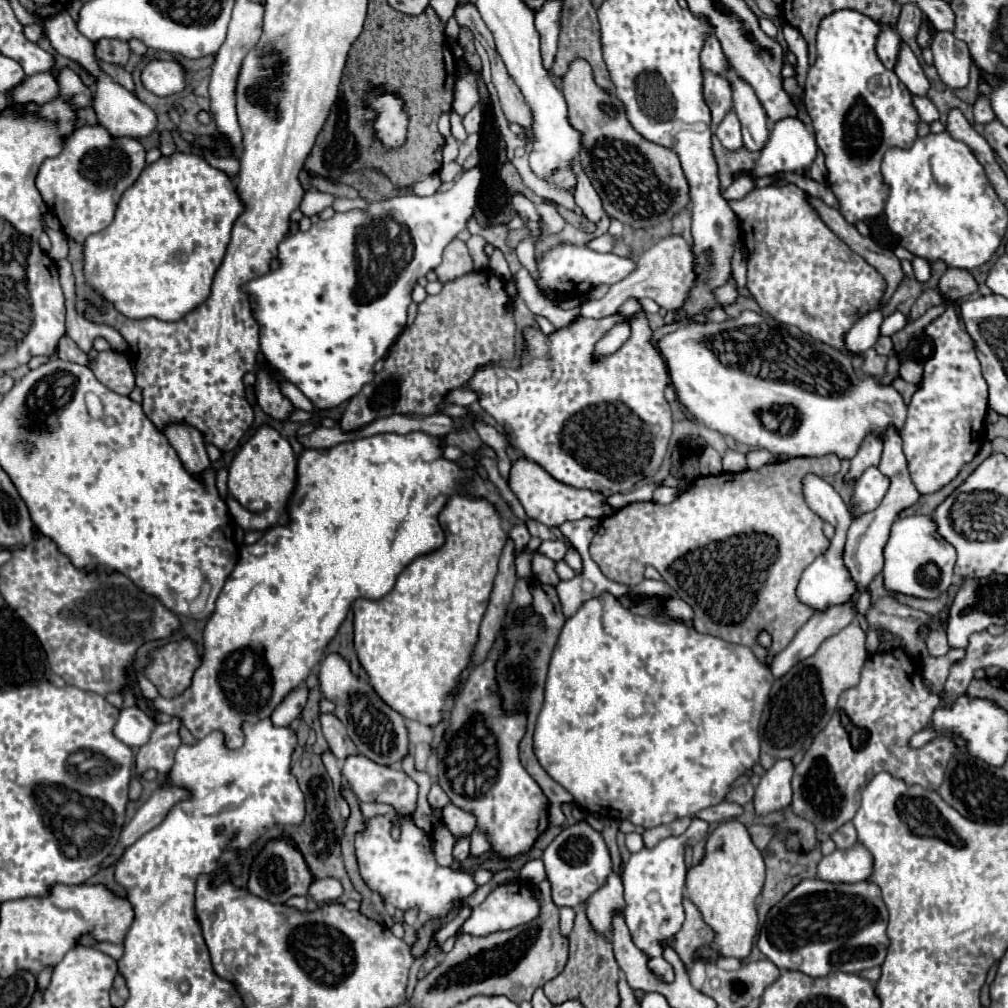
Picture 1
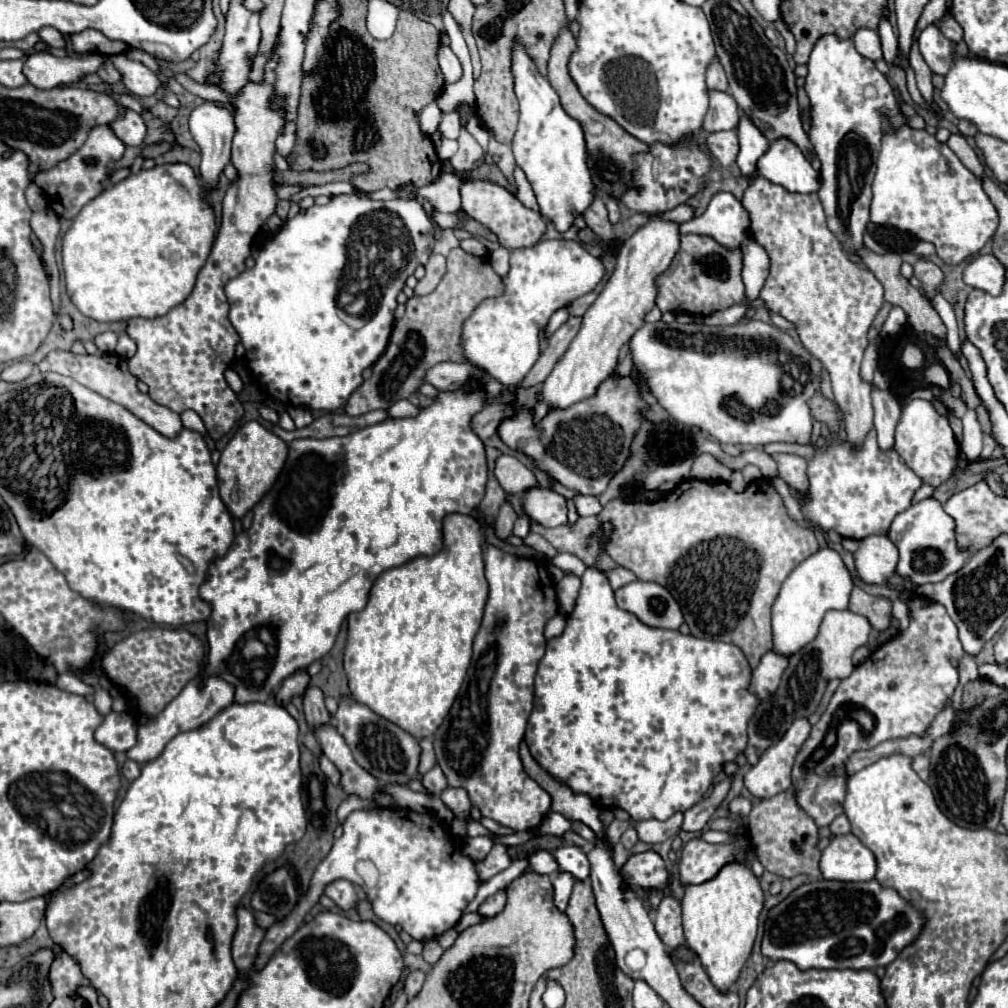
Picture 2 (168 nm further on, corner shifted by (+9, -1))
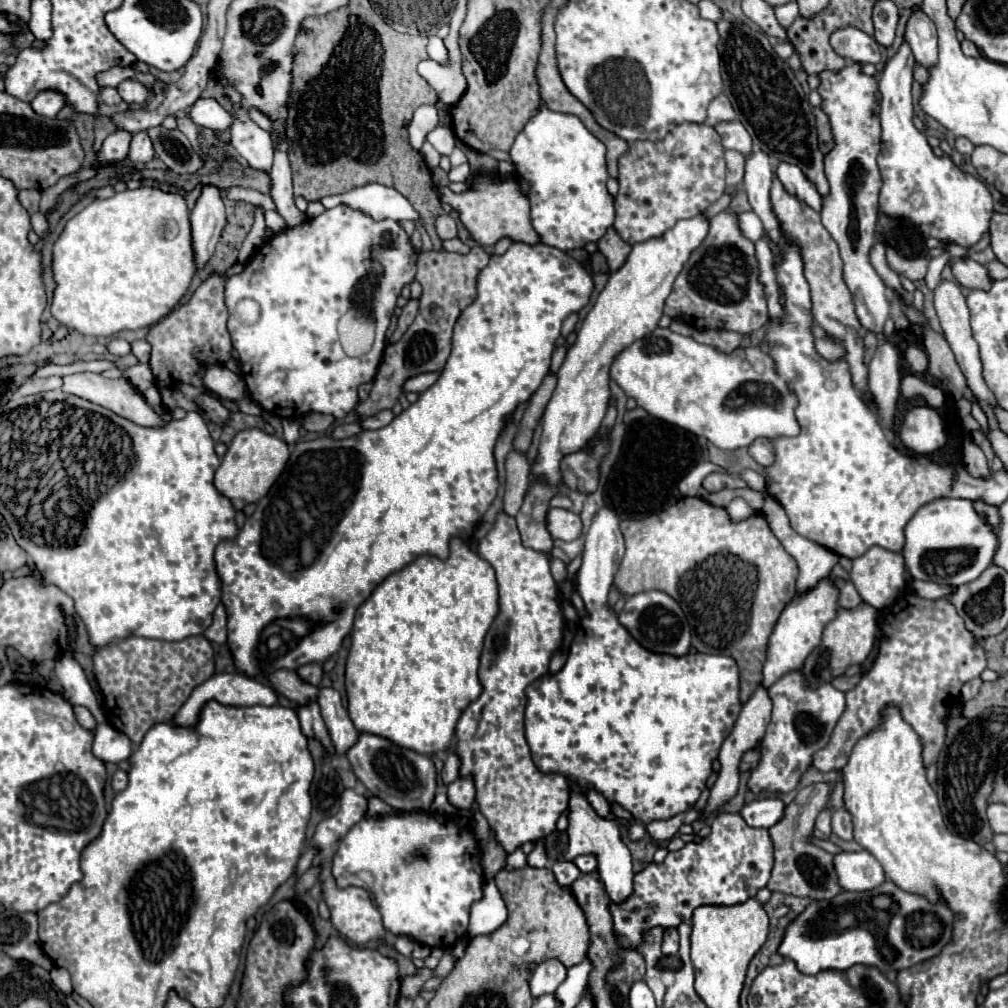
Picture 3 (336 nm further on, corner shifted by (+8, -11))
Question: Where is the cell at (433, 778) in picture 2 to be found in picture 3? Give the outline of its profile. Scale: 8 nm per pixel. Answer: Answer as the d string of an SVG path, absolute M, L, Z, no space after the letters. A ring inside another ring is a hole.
M451 750L447 760L445 760L445 766L443 766L443 772L441 772L441 778L445 784L451 784L455 778L459 776L459 756Z

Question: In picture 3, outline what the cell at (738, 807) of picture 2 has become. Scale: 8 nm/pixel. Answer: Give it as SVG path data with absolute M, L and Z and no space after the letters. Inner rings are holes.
M779 798L753 800L741 808L743 820L755 828L775 826L783 818L783 812L785 812L785 802Z

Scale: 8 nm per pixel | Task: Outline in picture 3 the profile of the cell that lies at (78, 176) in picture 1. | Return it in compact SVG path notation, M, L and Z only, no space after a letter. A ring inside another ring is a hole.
M117 130L115 134L105 138L105 142L99 150L99 160L101 162L111 162L111 160L127 158L129 144L131 144L131 134L127 130Z

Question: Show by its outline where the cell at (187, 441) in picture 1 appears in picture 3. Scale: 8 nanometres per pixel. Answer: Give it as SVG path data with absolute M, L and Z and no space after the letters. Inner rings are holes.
M91 372L71 374L71 376L63 378L63 392L79 396L83 400L89 400L93 404L99 404L99 406L103 406L103 408L139 424L139 426L161 426L163 424L163 420L155 414L155 410L143 400L143 396L133 386L129 386L129 382L125 378L109 380L109 378L103 378L101 374L91 374Z

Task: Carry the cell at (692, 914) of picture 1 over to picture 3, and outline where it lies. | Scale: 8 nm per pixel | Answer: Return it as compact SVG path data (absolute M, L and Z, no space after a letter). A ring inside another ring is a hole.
M667 930L663 936L663 954L677 954L679 950L679 934L675 930Z

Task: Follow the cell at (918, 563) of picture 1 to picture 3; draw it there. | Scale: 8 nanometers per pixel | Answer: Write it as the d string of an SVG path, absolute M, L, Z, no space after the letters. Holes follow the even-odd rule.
M939 498L919 508L905 528L903 558L915 580L929 580L937 584L967 584L981 576L993 562L999 546L997 532L987 520L975 512L969 500Z

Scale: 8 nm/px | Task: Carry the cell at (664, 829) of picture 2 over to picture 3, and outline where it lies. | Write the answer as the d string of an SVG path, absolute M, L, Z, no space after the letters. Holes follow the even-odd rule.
M691 808L691 810L687 810L687 812L681 812L681 814L671 816L669 820L655 820L655 822L647 824L647 832L651 834L651 838L653 838L657 844L661 844L661 842L671 840L671 838L679 832L679 828L681 828L683 824L693 824L699 816L701 816L701 812L695 810L695 808Z

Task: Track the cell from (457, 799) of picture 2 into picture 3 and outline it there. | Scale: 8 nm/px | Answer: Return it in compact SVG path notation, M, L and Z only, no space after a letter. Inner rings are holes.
M459 776L449 784L449 802L461 810L469 810L475 800L475 784L471 776Z

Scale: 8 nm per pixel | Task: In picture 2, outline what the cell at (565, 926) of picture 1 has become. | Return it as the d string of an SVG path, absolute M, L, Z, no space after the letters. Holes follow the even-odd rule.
M556 874L552 878L552 884L554 884L554 906L558 906L558 910L566 910L568 906L568 898L570 898L570 892L572 892L572 886L574 886L574 876L572 874Z

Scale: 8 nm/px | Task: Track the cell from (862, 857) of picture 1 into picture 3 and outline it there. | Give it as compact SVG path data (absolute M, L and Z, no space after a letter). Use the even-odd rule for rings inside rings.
M841 852L835 856L839 884L849 892L867 892L885 882L881 864L867 852Z

